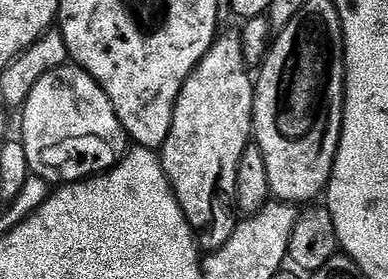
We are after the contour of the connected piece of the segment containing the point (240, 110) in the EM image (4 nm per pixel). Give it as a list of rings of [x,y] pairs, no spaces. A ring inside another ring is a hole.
[[[225,31],[225,39],[216,36],[217,51],[208,51],[198,67],[189,75],[189,79],[183,84],[183,90],[179,92],[179,98],[175,104],[175,114],[173,115],[173,123],[169,135],[165,139],[165,143],[161,146],[161,160],[163,162],[163,170],[171,184],[171,190],[175,193],[175,198],[179,200],[179,205],[183,209],[184,215],[187,217],[187,223],[191,226],[200,250],[206,251],[208,254],[216,253],[221,247],[225,247],[225,243],[233,235],[237,224],[237,210],[235,200],[235,184],[237,183],[237,167],[241,155],[247,150],[247,146],[253,137],[253,118],[255,116],[255,82],[253,80],[252,70],[249,68],[247,61],[243,58],[243,51],[231,51],[235,47],[229,47],[229,31]]]

